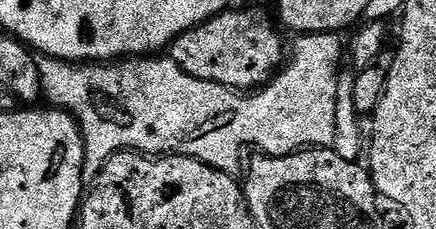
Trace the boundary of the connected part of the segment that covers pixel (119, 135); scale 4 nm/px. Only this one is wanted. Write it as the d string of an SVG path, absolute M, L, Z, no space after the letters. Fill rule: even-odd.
M331 31L305 33L298 39L301 40L297 43L293 60L291 55L274 75L272 83L252 93L233 91L230 87L191 77L168 57L130 57L92 65L74 65L62 59L41 57L37 60L41 93L50 108L66 111L79 125L85 142L86 180L96 179L107 160L120 151L135 151L150 157L182 155L198 159L216 171L236 176L243 167L241 150L244 147L258 147L258 152L276 156L306 149L332 148L337 86L343 70L343 39Z

